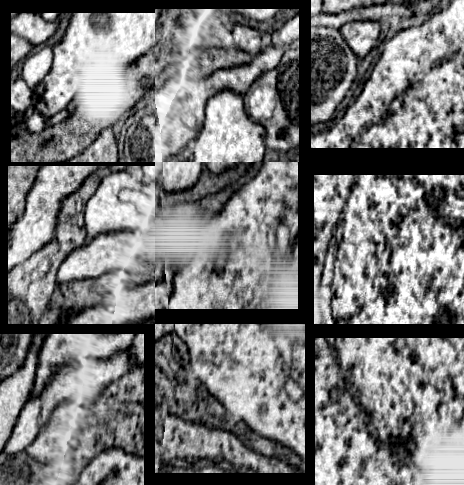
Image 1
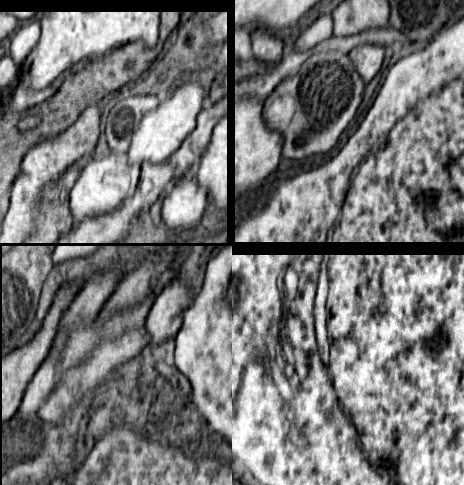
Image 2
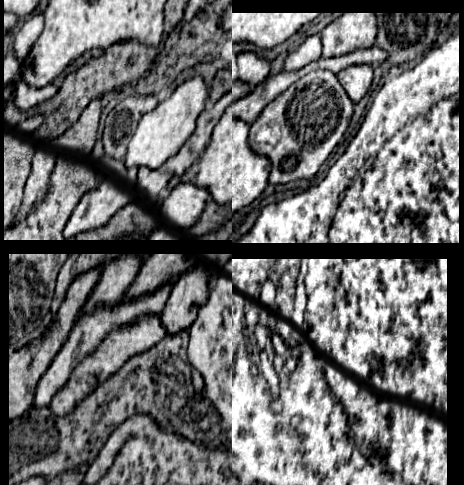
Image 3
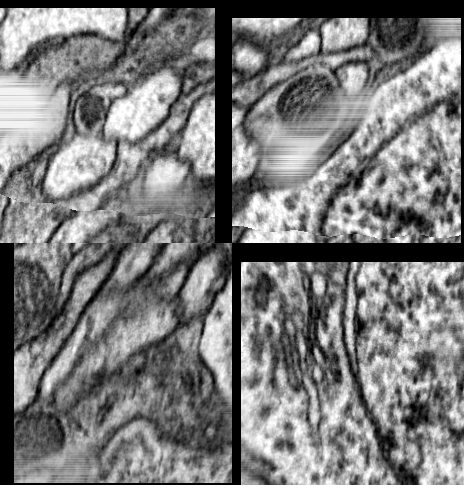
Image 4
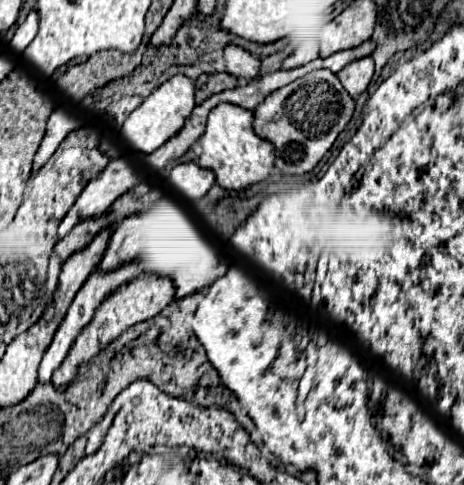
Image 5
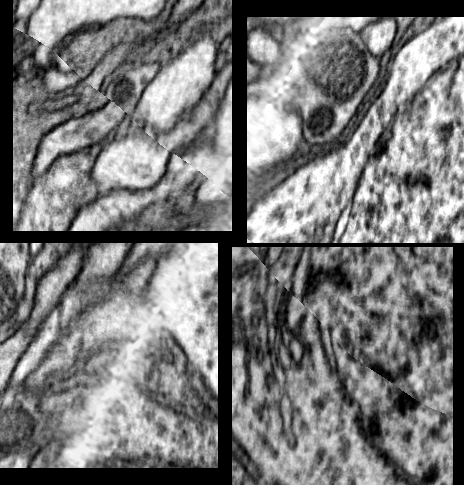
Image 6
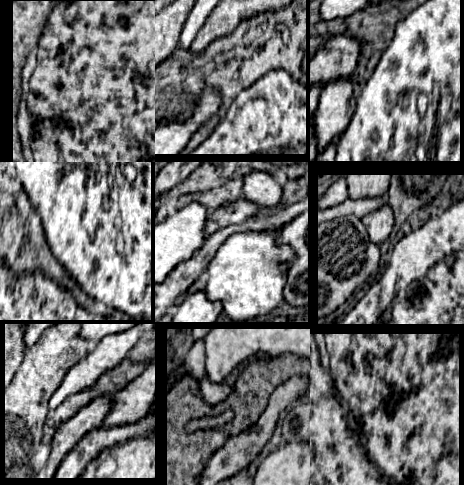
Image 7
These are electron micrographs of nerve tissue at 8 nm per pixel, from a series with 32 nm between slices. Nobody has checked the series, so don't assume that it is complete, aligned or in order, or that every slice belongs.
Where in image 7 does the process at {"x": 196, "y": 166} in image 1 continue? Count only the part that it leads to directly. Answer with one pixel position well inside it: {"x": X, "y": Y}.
{"x": 197, "y": 314}

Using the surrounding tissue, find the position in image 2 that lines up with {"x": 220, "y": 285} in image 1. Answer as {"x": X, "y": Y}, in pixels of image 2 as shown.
{"x": 229, "y": 321}

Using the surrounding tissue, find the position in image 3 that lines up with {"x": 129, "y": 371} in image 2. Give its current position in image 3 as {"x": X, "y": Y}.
{"x": 143, "y": 366}

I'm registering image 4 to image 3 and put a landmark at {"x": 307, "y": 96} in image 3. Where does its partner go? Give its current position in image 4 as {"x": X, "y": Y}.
{"x": 302, "y": 92}

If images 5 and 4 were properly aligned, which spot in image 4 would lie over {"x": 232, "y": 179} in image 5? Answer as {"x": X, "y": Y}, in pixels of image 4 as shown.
{"x": 208, "y": 164}

